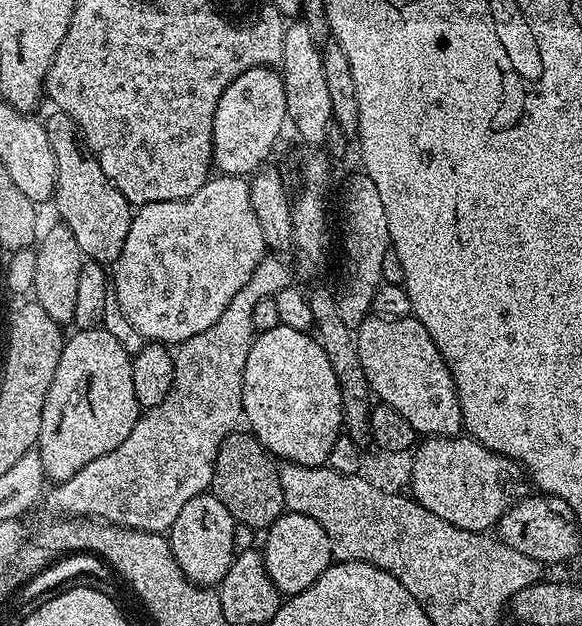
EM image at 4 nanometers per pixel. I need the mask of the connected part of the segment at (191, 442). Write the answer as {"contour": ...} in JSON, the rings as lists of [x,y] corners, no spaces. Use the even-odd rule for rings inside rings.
{"contour":[[[266,258],[259,262],[253,272],[251,282],[231,298],[227,310],[219,314],[219,318],[207,330],[195,334],[195,338],[187,338],[176,345],[173,352],[173,381],[171,390],[167,390],[167,398],[159,402],[159,406],[146,408],[135,422],[131,434],[111,450],[111,454],[103,454],[103,458],[95,458],[95,462],[87,462],[79,474],[71,474],[71,478],[54,483],[48,489],[49,508],[53,514],[61,516],[88,516],[104,520],[106,524],[119,524],[123,528],[134,528],[144,532],[168,533],[175,522],[179,510],[191,502],[200,492],[210,491],[215,470],[215,458],[219,454],[219,446],[223,438],[238,431],[245,411],[243,410],[243,370],[247,366],[247,354],[251,354],[251,346],[255,339],[252,315],[255,306],[263,299],[274,297],[279,290],[290,287],[289,268],[284,259]]]}

